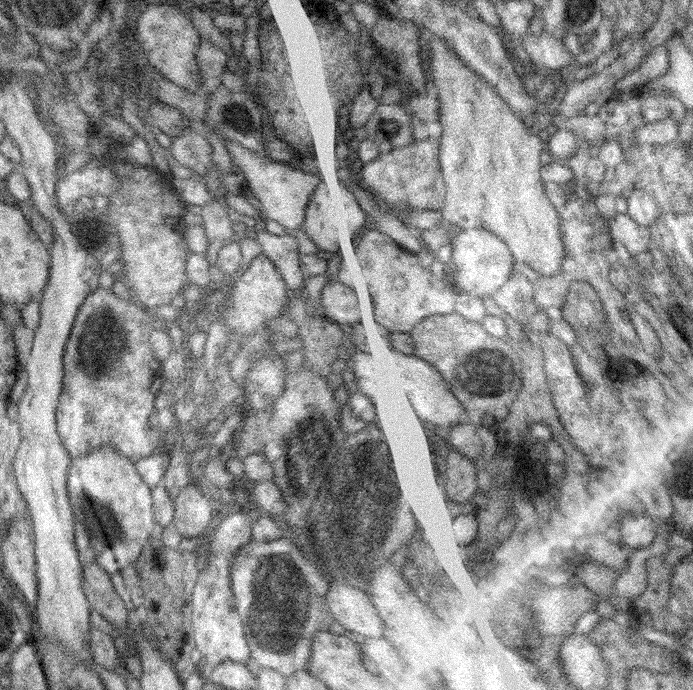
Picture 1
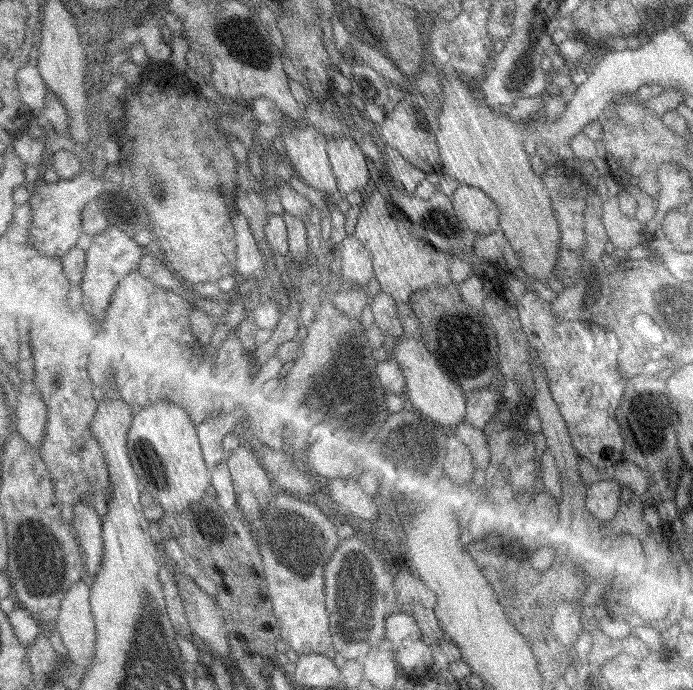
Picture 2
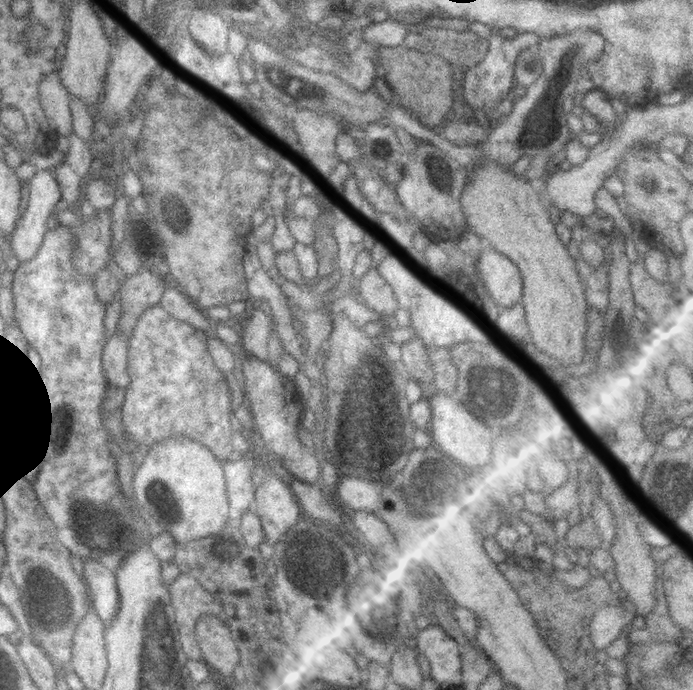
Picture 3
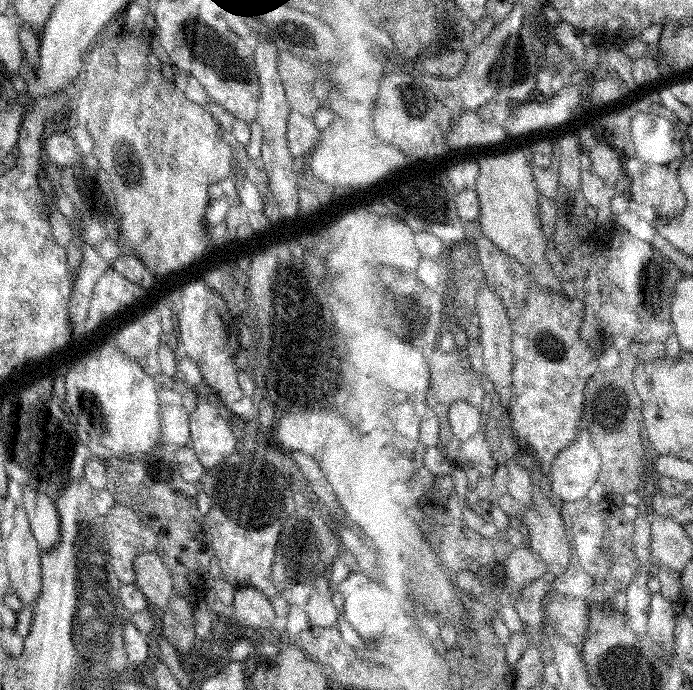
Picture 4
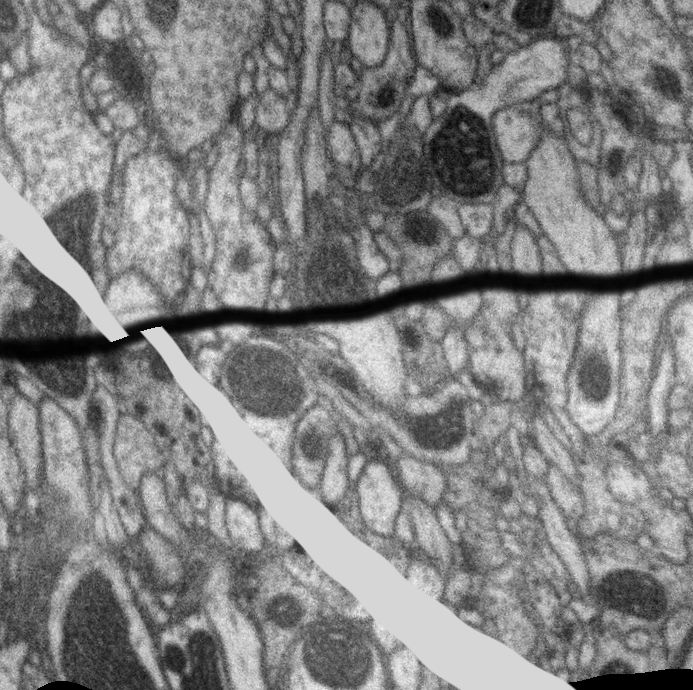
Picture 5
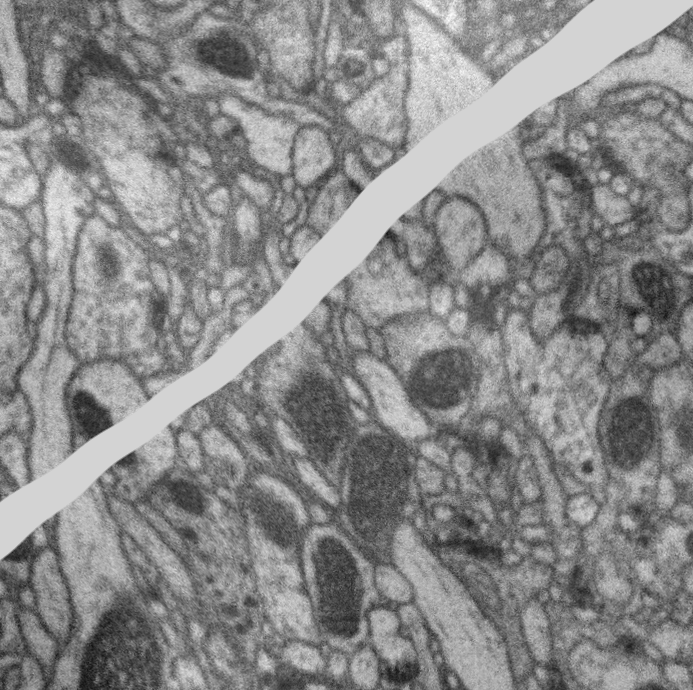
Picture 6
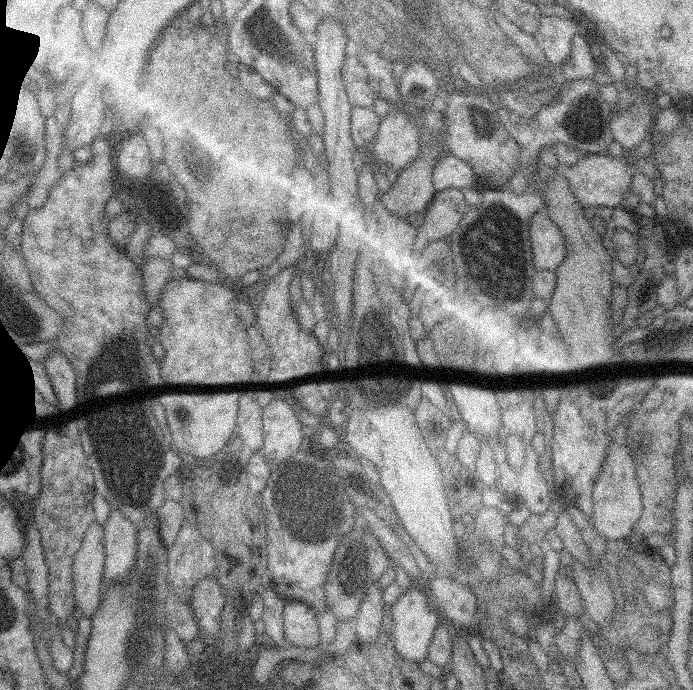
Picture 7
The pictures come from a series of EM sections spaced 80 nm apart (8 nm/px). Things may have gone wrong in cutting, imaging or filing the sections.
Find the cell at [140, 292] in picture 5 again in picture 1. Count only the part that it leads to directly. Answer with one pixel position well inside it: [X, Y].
[118, 513]

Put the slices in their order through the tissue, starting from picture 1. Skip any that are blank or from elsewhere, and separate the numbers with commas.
1, 6, 2, 3, 4, 7, 5

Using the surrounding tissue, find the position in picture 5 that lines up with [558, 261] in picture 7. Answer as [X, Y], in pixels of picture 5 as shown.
[521, 152]

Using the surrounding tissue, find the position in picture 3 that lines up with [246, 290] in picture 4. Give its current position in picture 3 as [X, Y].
[318, 368]

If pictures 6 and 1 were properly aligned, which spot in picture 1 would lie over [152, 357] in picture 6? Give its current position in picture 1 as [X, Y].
[146, 434]

